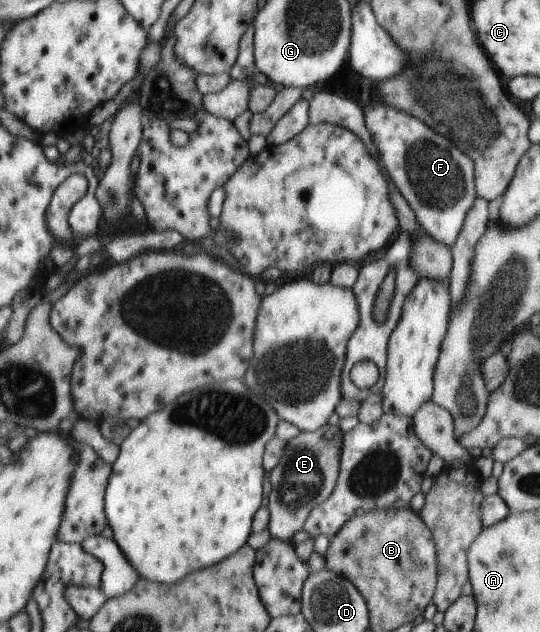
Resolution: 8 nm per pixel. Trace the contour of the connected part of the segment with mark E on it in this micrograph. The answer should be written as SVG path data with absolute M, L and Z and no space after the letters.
M326 423L313 431L300 433L285 442L285 449L278 464L270 471L270 493L268 496L269 531L271 536L291 544L294 533L302 530L307 516L317 502L325 501L334 490L341 465L341 450L344 433L338 425Z

